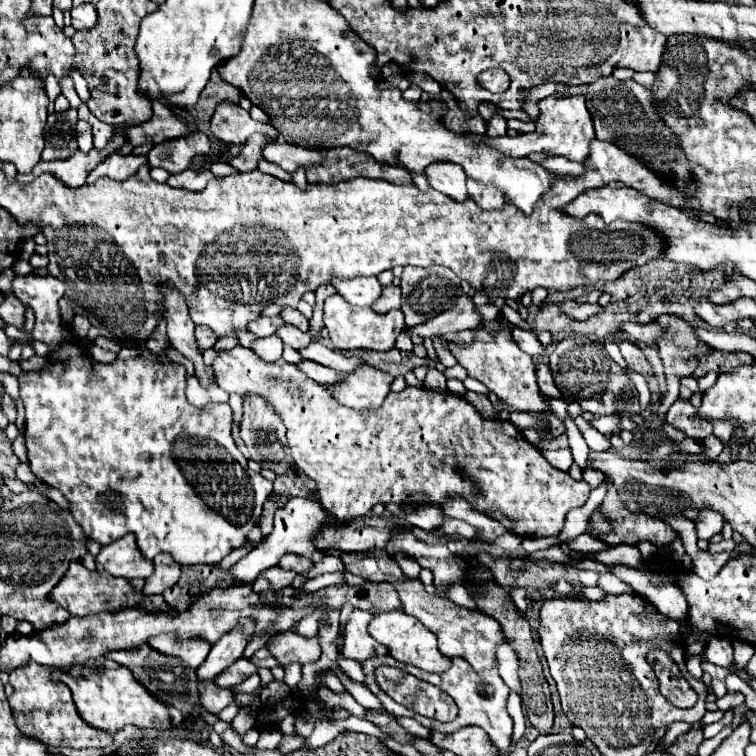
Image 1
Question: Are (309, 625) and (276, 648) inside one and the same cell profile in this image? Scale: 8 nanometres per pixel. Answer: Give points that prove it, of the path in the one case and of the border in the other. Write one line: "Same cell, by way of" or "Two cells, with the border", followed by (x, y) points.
Two cells, with the border (295, 629), (299, 635), (307, 637), (307, 639), (317, 637)

